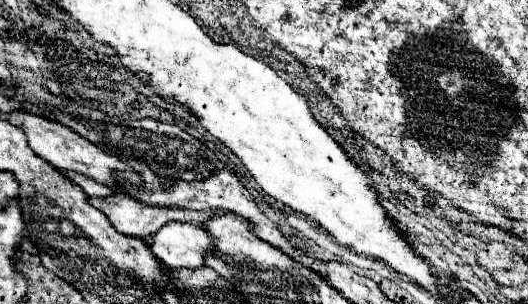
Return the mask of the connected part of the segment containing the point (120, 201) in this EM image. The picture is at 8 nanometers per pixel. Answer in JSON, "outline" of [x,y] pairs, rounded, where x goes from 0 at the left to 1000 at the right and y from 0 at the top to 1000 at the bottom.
{"outline":[[[216,635],[208,648],[189,648],[189,655],[178,655],[170,648],[170,668],[189,688],[205,720],[208,734],[231,766],[231,773],[242,773],[242,780],[280,780],[280,773],[292,773],[314,727],[341,727],[341,734],[364,734],[364,740],[375,740],[375,734],[386,734],[394,720],[402,720],[402,707],[417,707],[424,694],[402,694],[402,701],[379,701],[379,694],[356,694],[356,688],[303,688],[303,681],[284,681],[284,674],[273,674],[258,655],[250,655],[246,641],[239,635]]]}

